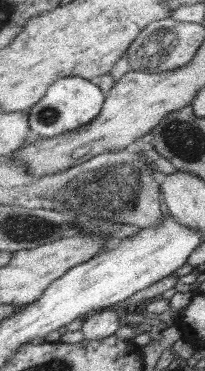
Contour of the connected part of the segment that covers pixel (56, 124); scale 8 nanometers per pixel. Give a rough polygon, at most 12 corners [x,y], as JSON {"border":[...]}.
{"border":[[58,78],[28,110],[31,135],[53,138],[91,122],[97,81]]}

